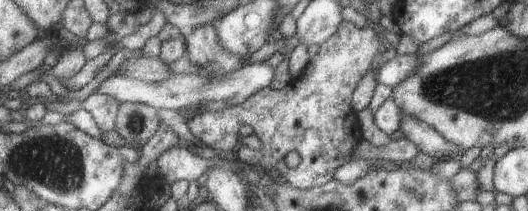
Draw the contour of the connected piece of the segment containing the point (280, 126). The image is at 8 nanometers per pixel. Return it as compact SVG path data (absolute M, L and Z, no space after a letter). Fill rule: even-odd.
M342 19L338 23L337 29L318 45L319 50L306 63L299 77L290 80L279 90L270 89L269 86L264 87L247 97L243 103L192 115L190 120L186 121L187 127L199 144L209 146L216 151L235 150L242 163L257 167L270 175L277 174L283 181L287 181L289 185L297 189L323 185L333 180L333 171L351 159L355 146L363 139L363 135L359 131L361 123L355 116L356 112L351 109L349 99L361 77L371 68L375 55L384 52L389 47L391 45L387 41L379 42L371 25L359 28ZM239 126L251 127L252 133L259 138L261 146L251 149L247 145L239 145ZM288 151L295 151L300 156L300 162L295 168L287 168L283 162Z

